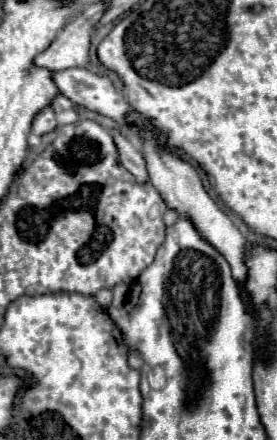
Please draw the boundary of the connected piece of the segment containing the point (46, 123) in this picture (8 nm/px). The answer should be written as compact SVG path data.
M52 108L42 110L42 112L34 118L34 124L32 124L32 132L34 132L34 134L42 136L42 134L54 130L54 128L56 128L56 116L54 116L54 110L52 110Z

